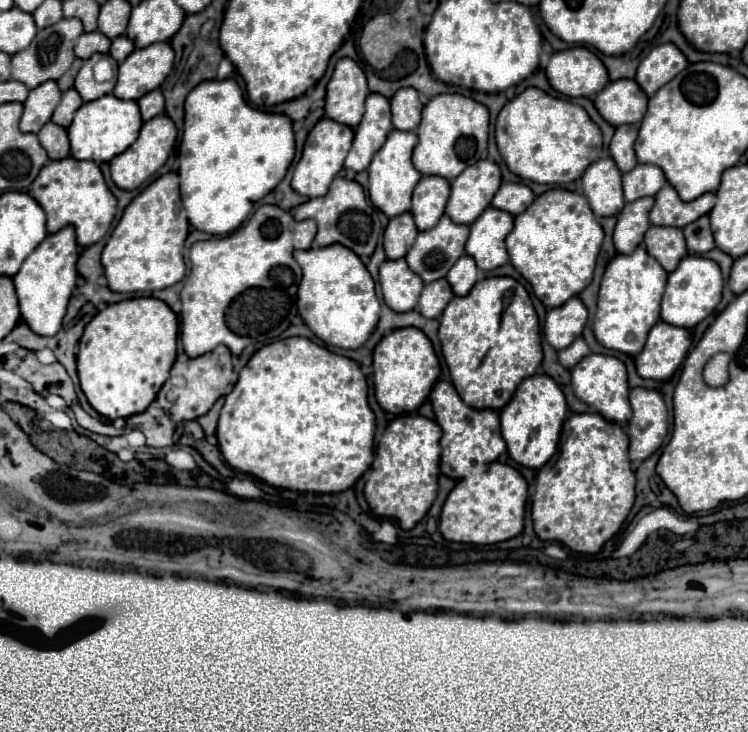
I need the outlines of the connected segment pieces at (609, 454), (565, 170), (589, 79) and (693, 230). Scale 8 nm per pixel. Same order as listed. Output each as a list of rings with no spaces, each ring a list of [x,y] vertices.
[[[573,414],[561,430],[557,456],[539,472],[531,502],[535,534],[545,542],[561,542],[573,552],[597,554],[621,528],[635,502],[635,474],[627,456],[627,434],[599,414]]]
[[[529,86],[503,106],[497,116],[495,140],[509,170],[523,180],[539,184],[567,184],[577,180],[597,160],[603,144],[599,126],[581,106],[549,96],[535,86]]]
[[[585,46],[555,52],[545,68],[551,86],[565,96],[595,96],[609,82],[603,62]]]
[[[701,216],[699,220],[687,224],[683,228],[683,234],[685,234],[685,240],[687,240],[689,254],[705,254],[705,252],[715,248],[713,232],[711,232],[711,226],[709,226],[709,216]]]

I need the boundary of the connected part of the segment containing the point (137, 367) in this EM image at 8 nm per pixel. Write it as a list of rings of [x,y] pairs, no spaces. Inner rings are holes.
[[[131,298],[103,308],[91,324],[87,324],[77,352],[77,370],[81,388],[89,404],[105,418],[127,418],[131,414],[143,412],[157,396],[159,388],[165,384],[171,366],[177,358],[179,319],[175,312],[157,298]]]

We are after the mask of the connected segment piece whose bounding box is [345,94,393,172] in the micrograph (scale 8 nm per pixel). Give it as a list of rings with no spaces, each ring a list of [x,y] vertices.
[[[369,94],[365,100],[365,116],[357,126],[351,152],[345,158],[345,168],[353,172],[365,170],[391,130],[389,100],[383,94]]]

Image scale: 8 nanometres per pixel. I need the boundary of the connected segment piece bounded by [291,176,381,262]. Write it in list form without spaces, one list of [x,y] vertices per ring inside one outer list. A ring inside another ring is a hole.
[[[337,176],[331,182],[331,188],[325,196],[311,198],[311,200],[295,206],[291,210],[291,214],[295,216],[295,220],[313,218],[317,222],[315,246],[329,246],[329,244],[339,242],[339,244],[351,248],[353,252],[357,252],[357,256],[363,262],[369,262],[369,256],[373,254],[377,240],[379,240],[379,234],[381,234],[381,222],[379,222],[377,210],[373,206],[369,206],[361,184],[357,184],[355,180],[341,178],[341,176]]]

